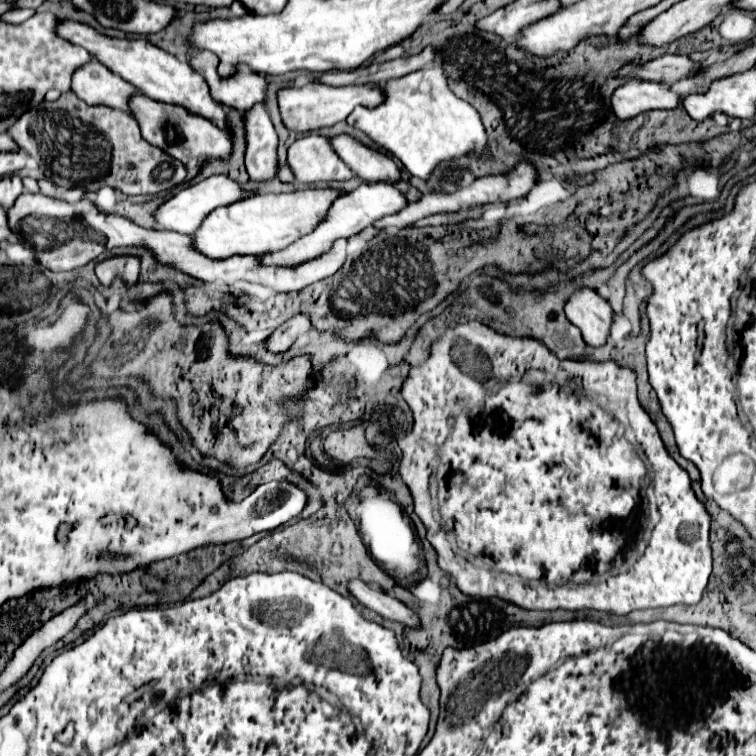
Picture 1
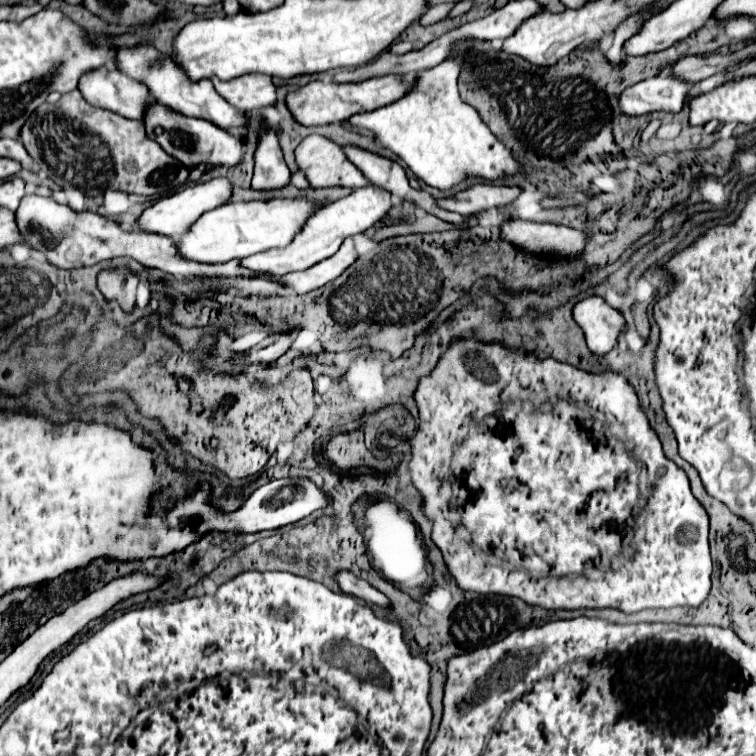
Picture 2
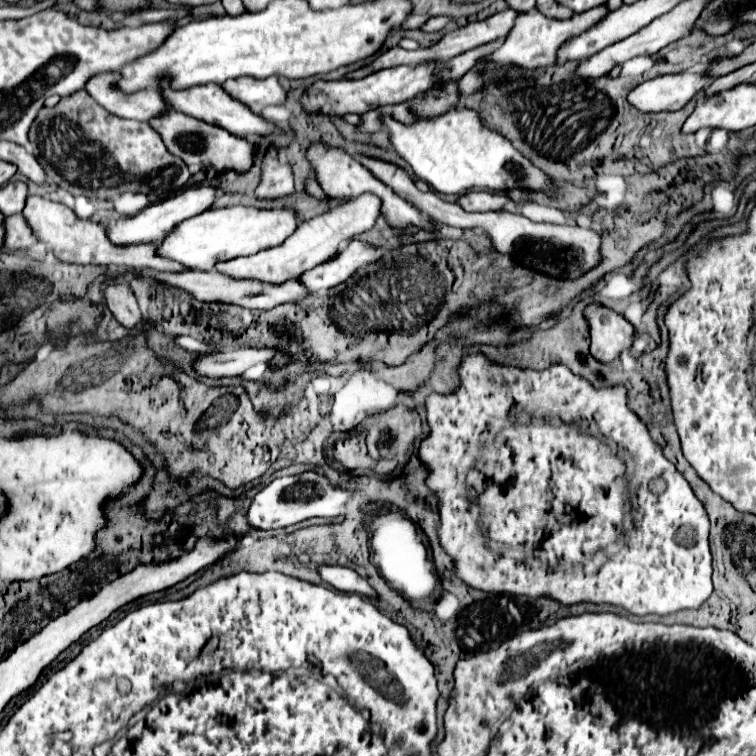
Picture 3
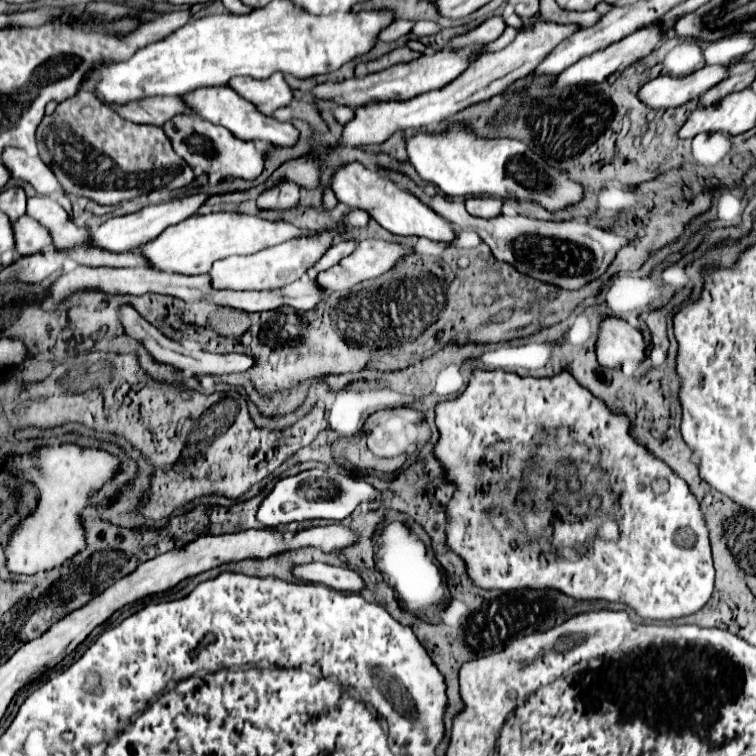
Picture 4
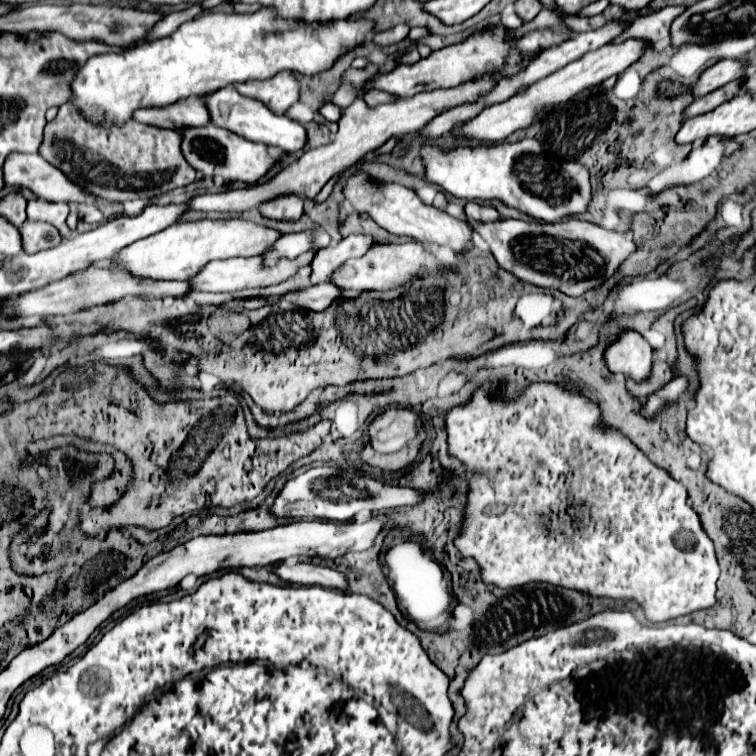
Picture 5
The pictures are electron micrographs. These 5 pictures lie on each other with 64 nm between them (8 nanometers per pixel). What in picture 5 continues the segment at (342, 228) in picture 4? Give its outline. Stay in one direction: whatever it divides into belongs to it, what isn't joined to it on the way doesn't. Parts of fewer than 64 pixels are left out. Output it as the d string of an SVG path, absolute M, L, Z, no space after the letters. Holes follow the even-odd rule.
M308 250L304 252L304 256L296 256L296 260L278 260L274 266L266 266L264 264L264 256L248 256L248 258L228 258L228 260L216 260L210 262L198 276L194 276L190 280L192 290L200 290L200 292L236 292L236 290L244 290L244 288L266 288L266 286L274 286L280 282L286 282L288 278L296 276L296 272L304 266L310 266L310 262L314 260L316 250Z

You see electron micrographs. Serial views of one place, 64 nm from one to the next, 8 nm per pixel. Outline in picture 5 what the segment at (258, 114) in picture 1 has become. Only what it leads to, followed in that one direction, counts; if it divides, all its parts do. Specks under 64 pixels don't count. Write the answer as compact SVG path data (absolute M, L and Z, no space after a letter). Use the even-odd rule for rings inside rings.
M280 194L260 204L260 214L274 220L298 220L302 216L302 198L296 194Z

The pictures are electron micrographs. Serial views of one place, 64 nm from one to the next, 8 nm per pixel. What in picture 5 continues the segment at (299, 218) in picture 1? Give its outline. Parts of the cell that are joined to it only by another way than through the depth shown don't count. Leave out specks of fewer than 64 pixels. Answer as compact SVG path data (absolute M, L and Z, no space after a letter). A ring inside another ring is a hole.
M224 218L224 220L196 220L196 222L176 222L166 230L138 240L124 248L114 258L114 268L122 268L140 278L154 280L190 280L212 260L224 260L234 256L256 256L270 248L282 236L280 230L260 226L244 218Z

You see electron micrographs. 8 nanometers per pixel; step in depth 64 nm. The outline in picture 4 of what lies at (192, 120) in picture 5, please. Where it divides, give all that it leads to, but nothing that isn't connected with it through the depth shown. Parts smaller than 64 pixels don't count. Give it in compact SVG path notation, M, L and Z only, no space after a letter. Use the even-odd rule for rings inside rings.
M158 96L156 100L132 100L132 104L124 104L124 108L112 108L122 118L140 124L164 126L174 114L188 112L188 106L180 100L180 96Z

